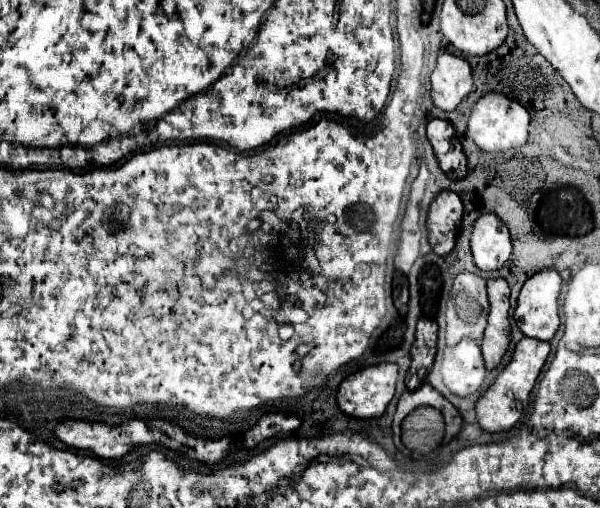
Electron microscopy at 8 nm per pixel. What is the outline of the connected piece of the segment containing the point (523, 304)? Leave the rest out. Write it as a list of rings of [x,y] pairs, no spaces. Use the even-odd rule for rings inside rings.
[[[557,270],[535,272],[521,288],[515,308],[515,322],[519,330],[537,340],[551,340],[559,328],[559,290],[561,276]]]

